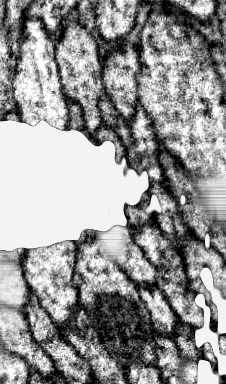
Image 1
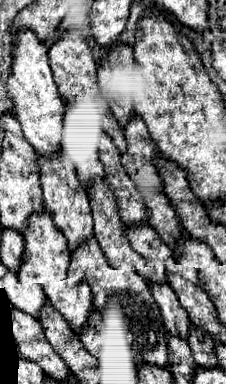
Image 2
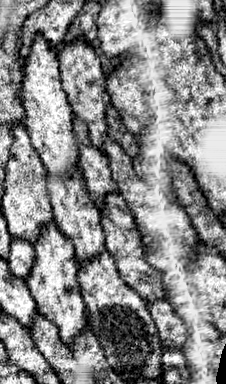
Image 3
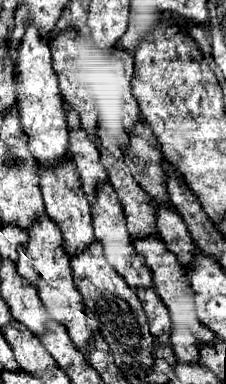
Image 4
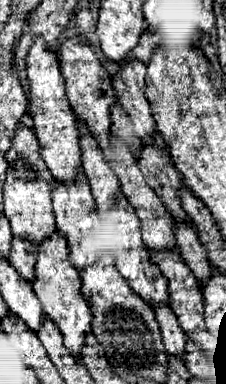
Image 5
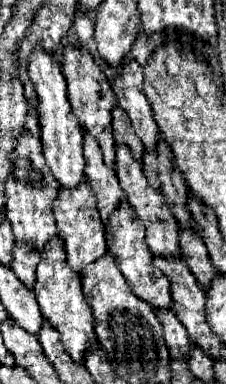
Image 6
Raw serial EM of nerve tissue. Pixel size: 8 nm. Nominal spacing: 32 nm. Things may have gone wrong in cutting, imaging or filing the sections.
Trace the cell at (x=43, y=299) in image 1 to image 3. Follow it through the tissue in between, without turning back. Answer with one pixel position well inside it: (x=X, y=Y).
(x=54, y=281)

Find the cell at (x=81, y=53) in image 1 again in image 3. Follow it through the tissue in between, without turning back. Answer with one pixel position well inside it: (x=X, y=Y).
(x=82, y=79)

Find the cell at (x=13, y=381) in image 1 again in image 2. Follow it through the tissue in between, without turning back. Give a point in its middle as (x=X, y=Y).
(x=28, y=378)

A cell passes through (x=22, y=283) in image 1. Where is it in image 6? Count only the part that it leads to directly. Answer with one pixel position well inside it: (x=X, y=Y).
(x=19, y=301)

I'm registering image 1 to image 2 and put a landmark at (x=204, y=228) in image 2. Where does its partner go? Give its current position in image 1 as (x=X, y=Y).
(x=215, y=236)

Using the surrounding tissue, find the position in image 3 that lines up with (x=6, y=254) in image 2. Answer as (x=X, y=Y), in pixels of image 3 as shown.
(x=13, y=258)

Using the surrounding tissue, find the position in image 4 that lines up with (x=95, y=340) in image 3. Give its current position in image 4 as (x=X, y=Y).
(x=104, y=340)

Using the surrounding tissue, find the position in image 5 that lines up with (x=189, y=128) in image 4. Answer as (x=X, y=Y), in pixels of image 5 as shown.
(x=197, y=136)

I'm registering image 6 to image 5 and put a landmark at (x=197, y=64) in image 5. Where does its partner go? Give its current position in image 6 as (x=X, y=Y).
(x=198, y=65)

